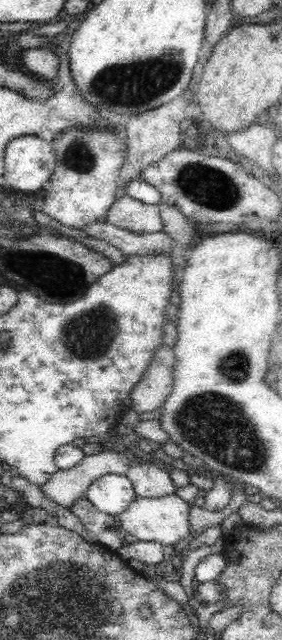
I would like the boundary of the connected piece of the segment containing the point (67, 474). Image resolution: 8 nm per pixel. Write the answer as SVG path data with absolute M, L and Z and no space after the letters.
M106 448L102 452L82 457L72 468L58 469L42 488L42 492L56 504L70 507L86 494L88 486L105 474L127 476L132 468L130 452L114 451Z

